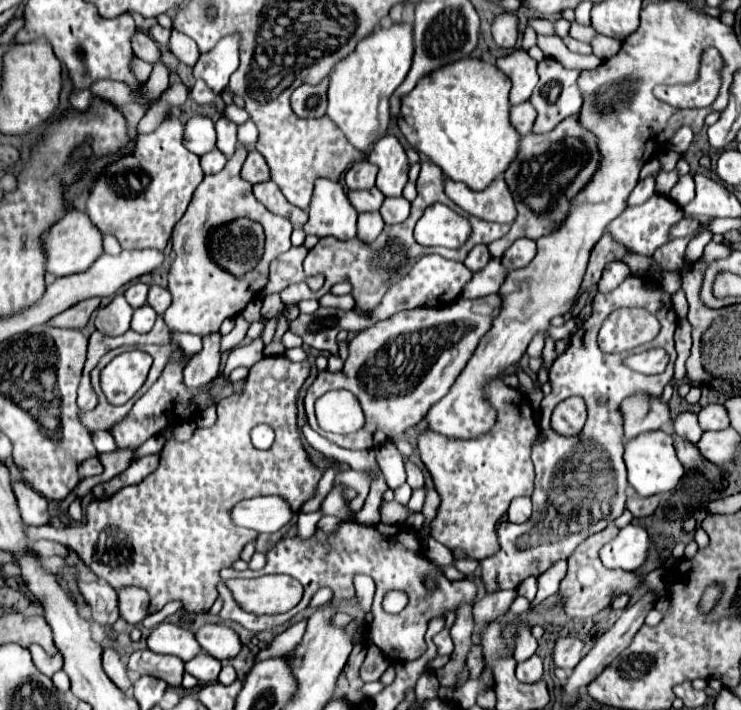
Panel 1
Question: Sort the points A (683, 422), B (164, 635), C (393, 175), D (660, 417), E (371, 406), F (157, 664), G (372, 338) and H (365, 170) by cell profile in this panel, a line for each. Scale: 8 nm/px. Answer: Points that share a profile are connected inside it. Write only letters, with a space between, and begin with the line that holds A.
A
B
C
D
E G
F
H

